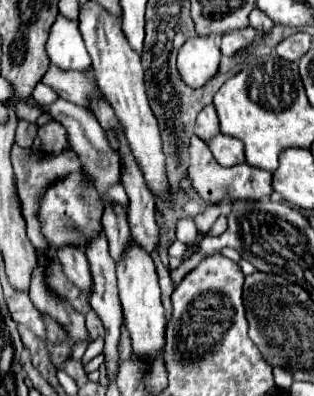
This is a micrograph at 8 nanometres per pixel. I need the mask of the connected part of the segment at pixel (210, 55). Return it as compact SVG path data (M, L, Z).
M214 35L188 39L178 53L178 71L182 75L182 81L192 89L200 89L210 79L214 79L218 67L220 47Z

